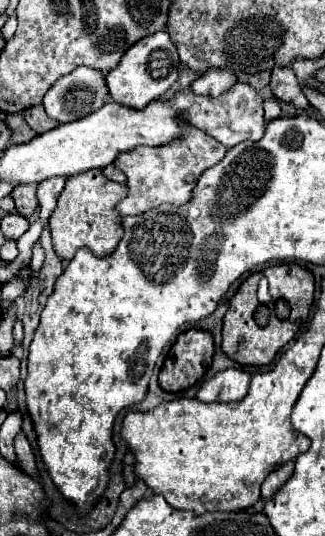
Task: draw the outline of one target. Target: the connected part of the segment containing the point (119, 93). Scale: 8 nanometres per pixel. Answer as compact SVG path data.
M161 30L153 36L139 40L135 46L131 46L123 54L119 66L115 66L115 70L111 70L107 74L109 94L115 102L139 110L139 108L145 108L149 102L161 98L177 80L177 72L179 72L177 48L171 42L169 34L165 30Z

